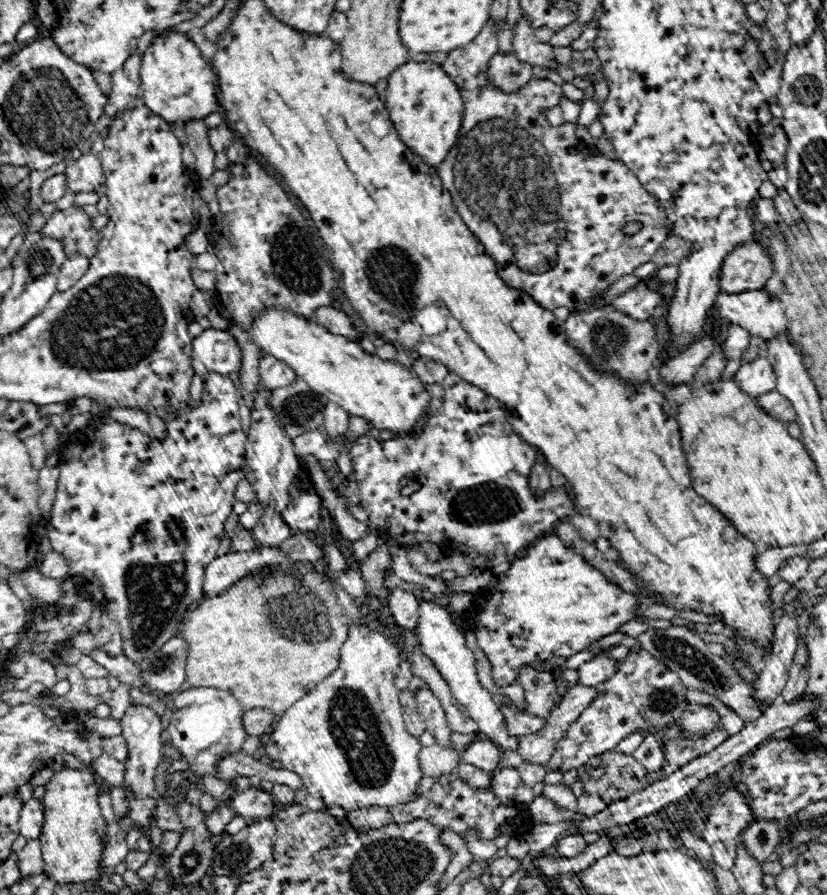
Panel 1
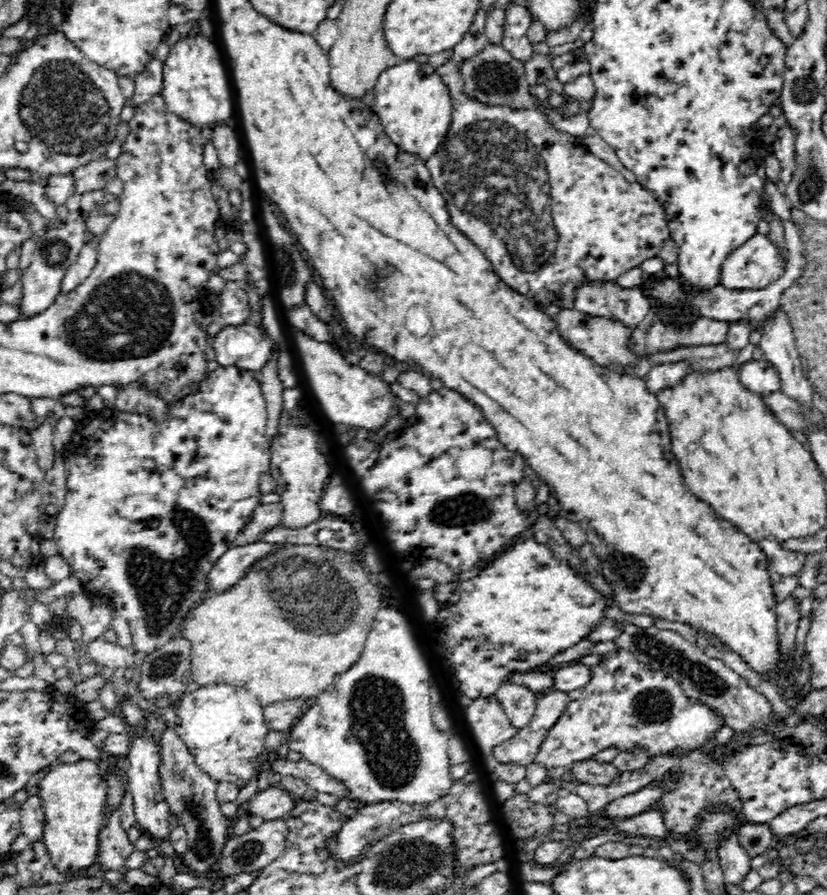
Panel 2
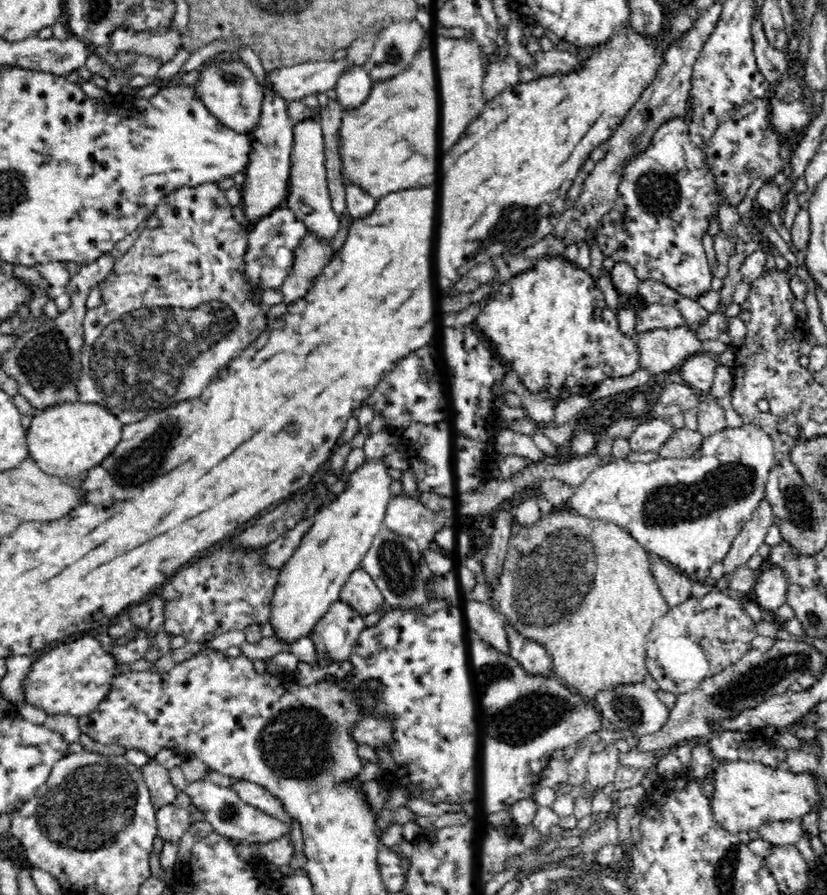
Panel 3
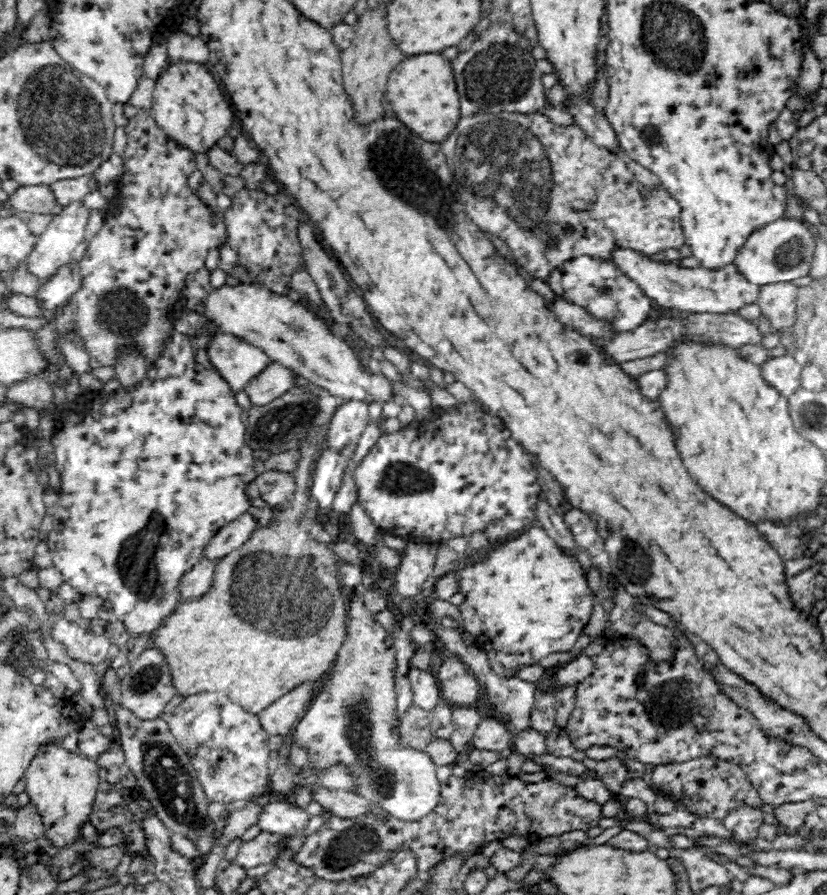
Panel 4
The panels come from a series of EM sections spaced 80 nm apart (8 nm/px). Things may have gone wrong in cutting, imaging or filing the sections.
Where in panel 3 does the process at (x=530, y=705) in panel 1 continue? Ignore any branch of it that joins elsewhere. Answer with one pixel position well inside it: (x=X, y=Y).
(x=662, y=316)

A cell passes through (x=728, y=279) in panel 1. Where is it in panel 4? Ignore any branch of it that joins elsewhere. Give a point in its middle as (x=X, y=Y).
(x=782, y=251)

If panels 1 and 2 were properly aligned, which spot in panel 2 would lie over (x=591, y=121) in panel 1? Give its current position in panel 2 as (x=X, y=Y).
(x=584, y=123)

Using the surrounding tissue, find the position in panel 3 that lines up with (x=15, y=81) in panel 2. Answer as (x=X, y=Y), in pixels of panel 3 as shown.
(x=57, y=860)

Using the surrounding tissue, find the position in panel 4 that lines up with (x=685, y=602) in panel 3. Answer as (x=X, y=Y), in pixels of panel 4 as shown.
(x=258, y=729)

